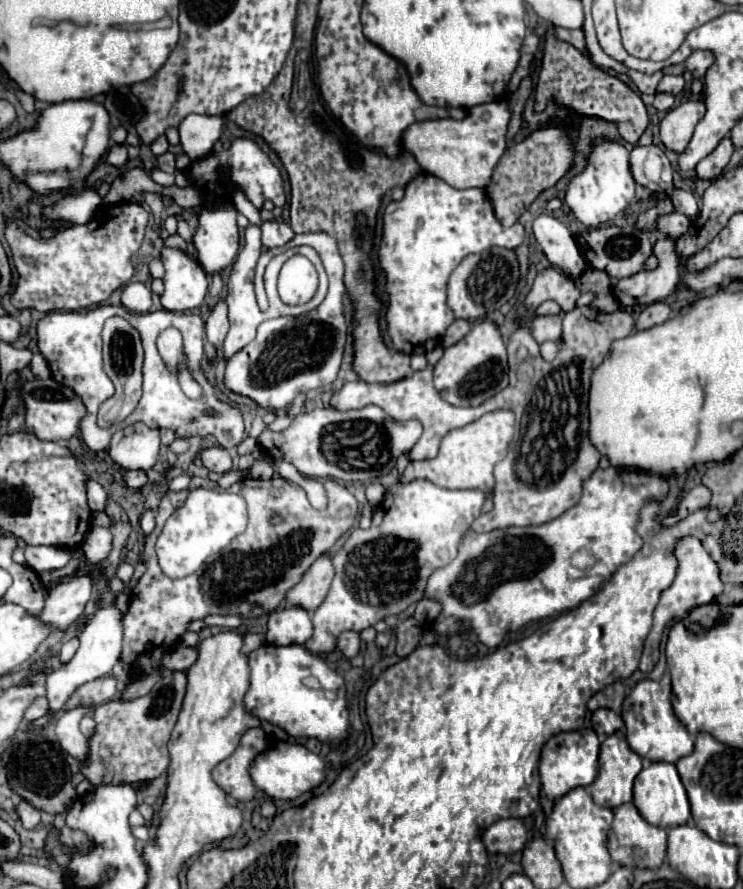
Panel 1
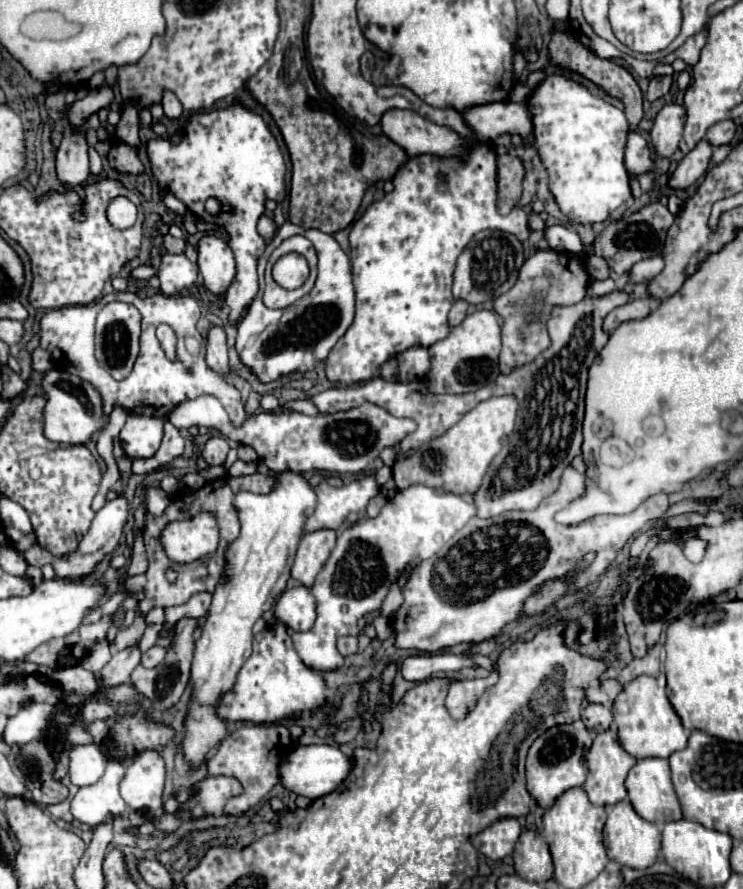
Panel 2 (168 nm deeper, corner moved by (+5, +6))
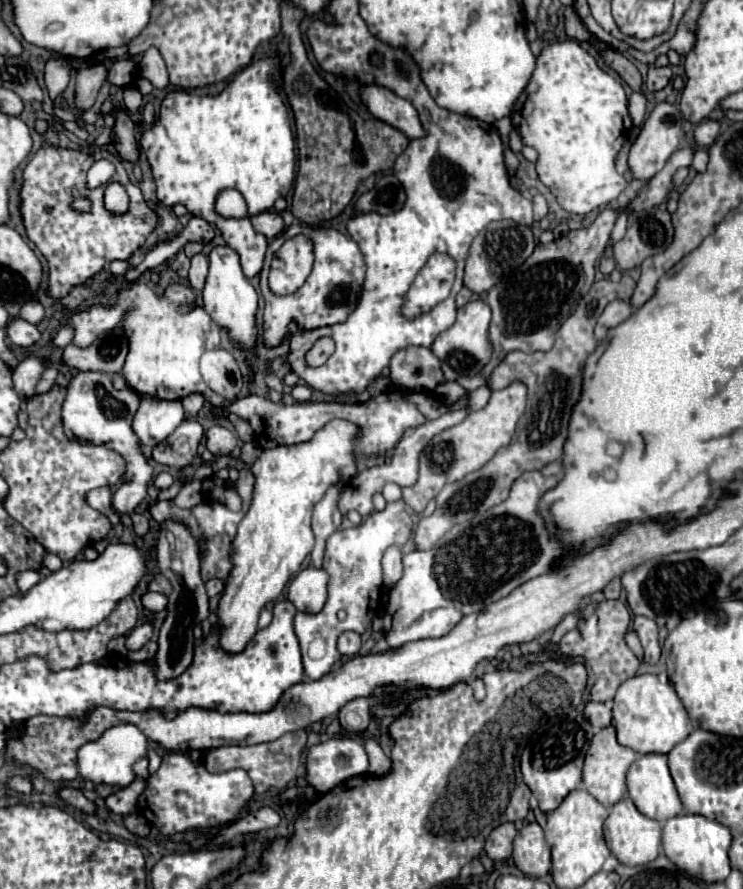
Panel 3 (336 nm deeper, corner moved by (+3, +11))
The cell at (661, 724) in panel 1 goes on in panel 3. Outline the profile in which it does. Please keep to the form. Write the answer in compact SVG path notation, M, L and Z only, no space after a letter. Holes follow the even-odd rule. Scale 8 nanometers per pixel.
M667 672L640 673L626 679L614 697L614 727L618 743L634 749L640 755L646 753L668 753L676 743L684 741L692 727L688 713L678 699Z

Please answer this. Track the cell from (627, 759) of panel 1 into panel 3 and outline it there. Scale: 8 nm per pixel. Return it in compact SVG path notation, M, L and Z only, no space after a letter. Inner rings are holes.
M612 725L602 729L600 733L596 733L590 743L590 749L586 753L584 769L582 769L582 783L584 783L586 791L606 807L612 807L614 803L618 803L626 791L626 771L636 761L636 757L638 757L636 751L622 747L616 741L616 731Z

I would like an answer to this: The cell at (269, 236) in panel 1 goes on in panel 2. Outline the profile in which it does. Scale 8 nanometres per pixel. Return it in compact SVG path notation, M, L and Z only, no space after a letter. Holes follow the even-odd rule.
M262 216L260 218L260 222L258 222L258 234L266 240L266 242L270 242L272 240L272 236L276 234L276 222L272 220L272 218L268 218L268 216Z

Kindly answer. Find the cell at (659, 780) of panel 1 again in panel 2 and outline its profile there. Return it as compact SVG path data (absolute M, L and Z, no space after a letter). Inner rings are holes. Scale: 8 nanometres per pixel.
M642 758L636 762L636 766L628 772L626 778L626 788L628 788L628 798L634 806L634 810L648 822L664 824L672 820L682 818L682 808L676 798L676 790L670 778L670 766L666 758Z

